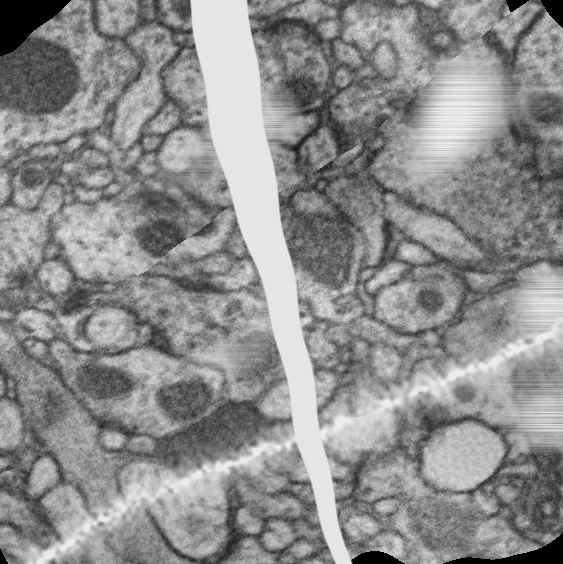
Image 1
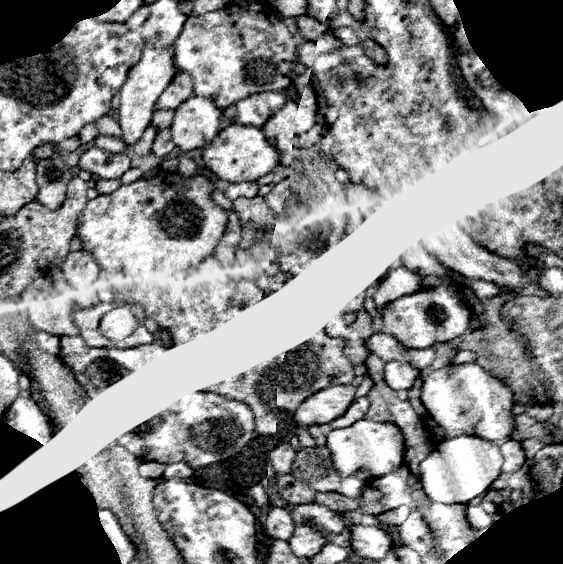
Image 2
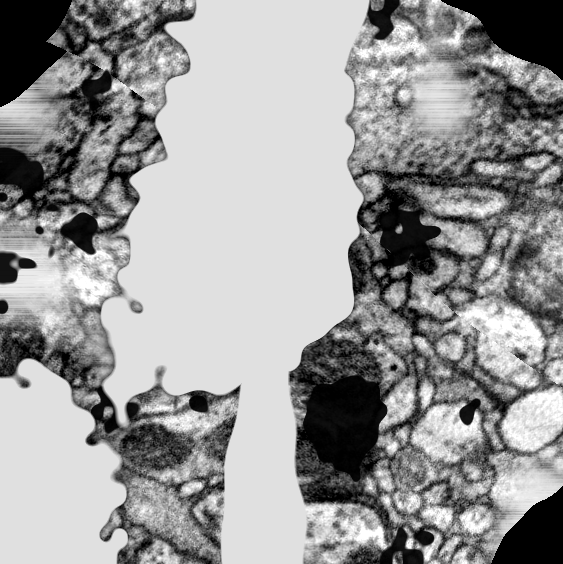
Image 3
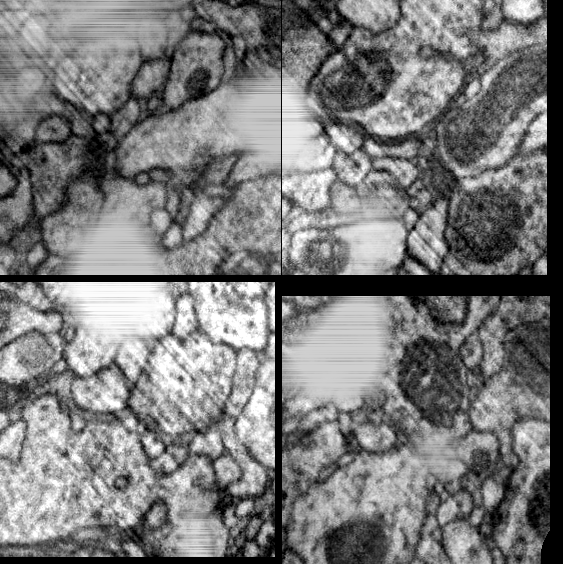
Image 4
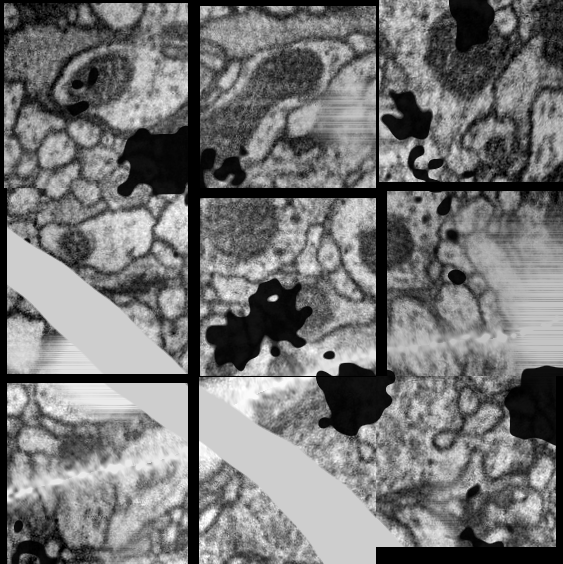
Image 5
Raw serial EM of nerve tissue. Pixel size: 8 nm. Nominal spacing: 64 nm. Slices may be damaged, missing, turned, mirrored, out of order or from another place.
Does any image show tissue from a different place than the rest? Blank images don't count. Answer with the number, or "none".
none

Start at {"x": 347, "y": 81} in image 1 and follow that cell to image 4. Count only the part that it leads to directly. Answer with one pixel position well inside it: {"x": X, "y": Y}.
{"x": 153, "y": 446}

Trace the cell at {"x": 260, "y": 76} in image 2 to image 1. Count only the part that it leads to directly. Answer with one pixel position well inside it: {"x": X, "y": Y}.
{"x": 270, "y": 74}

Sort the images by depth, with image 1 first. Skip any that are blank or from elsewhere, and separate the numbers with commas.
1, 2, 3, 5, 4

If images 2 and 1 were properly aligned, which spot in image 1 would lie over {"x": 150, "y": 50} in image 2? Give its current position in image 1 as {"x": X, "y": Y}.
{"x": 147, "y": 74}

